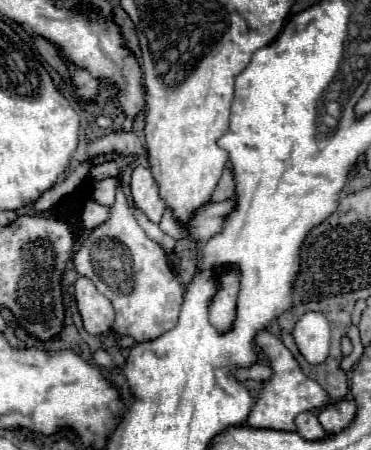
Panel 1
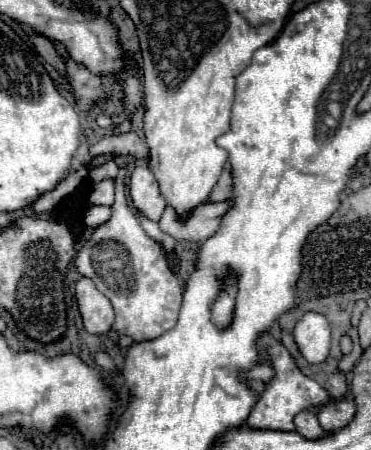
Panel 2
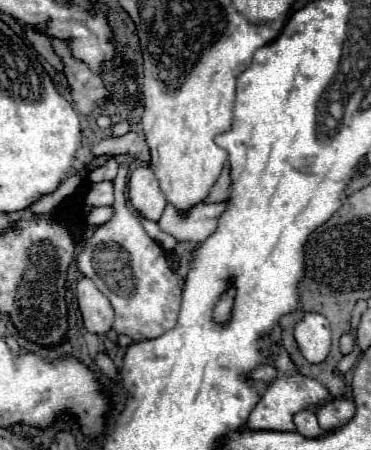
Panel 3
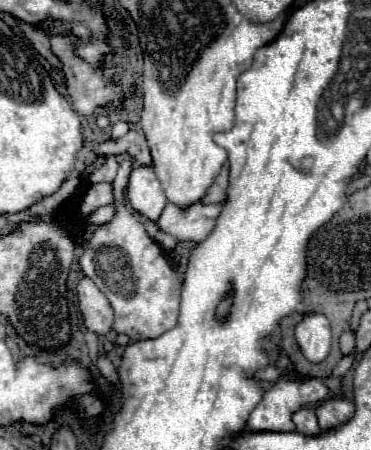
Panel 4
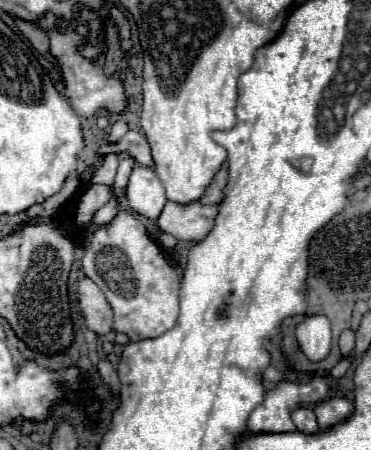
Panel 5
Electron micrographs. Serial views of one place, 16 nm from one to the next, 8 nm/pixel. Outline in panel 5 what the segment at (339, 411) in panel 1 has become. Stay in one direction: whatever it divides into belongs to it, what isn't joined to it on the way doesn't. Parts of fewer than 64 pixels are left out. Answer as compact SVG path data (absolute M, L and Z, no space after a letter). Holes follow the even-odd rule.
M332 396L328 400L322 400L314 406L314 414L318 418L318 426L322 430L346 420L354 410L354 404L346 398L340 398L340 396Z

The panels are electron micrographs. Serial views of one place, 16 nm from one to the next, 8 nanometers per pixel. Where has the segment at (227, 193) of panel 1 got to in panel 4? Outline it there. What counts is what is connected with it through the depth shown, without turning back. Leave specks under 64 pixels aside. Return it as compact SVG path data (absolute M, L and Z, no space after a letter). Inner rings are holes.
M228 164L222 166L222 170L216 176L212 188L208 188L206 196L200 202L202 204L220 204L226 198L226 186L228 186Z

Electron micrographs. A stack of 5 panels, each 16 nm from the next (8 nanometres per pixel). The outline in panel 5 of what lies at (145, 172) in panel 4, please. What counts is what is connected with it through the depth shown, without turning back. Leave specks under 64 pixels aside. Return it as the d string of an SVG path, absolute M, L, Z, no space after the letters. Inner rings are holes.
M136 166L126 186L126 200L132 212L148 220L156 220L156 216L160 216L166 204L164 186L158 180L156 172L144 166Z

